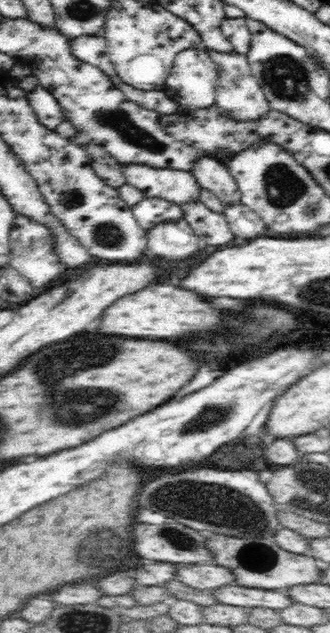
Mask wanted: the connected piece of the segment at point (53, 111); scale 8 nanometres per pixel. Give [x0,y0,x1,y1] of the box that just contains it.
[25,84,65,131]

